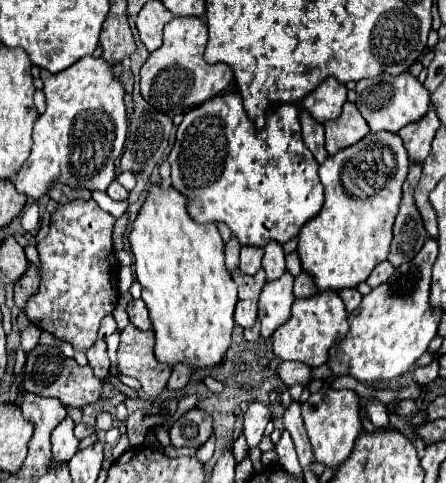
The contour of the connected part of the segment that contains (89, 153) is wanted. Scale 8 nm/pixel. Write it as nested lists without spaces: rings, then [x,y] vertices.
[[[84,57],[54,75],[42,71],[42,81],[48,107],[34,125],[32,155],[16,175],[16,189],[34,201],[46,197],[54,183],[106,191],[116,177],[114,161],[122,155],[128,129],[122,83],[114,79],[110,65],[96,57]]]

